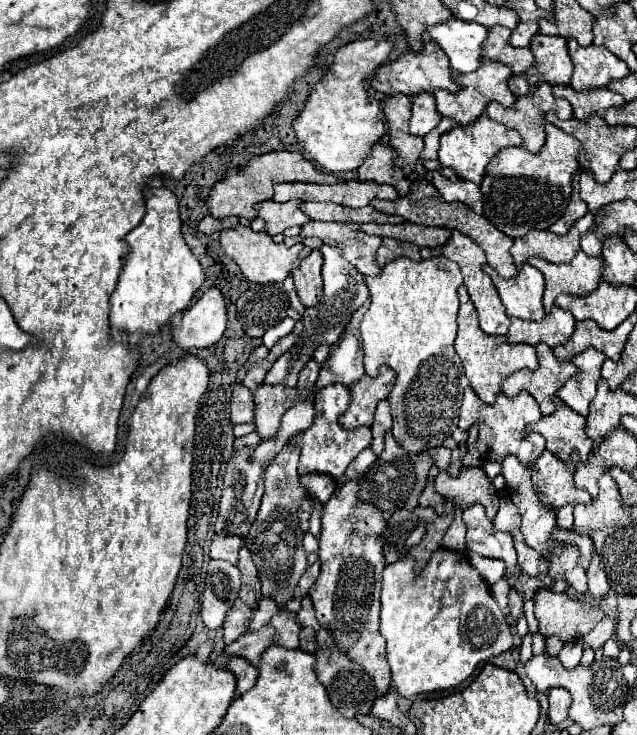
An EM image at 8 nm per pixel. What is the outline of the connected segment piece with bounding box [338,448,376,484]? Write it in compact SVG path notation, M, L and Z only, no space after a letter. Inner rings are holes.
M366 448L366 450L362 450L354 460L352 460L352 464L348 466L348 470L346 470L346 474L344 474L344 478L338 482L338 484L342 484L342 482L346 482L346 480L352 480L352 478L358 478L358 476L362 476L366 470L368 470L368 466L372 464L376 460L376 456L374 456L374 452L370 450L370 448Z

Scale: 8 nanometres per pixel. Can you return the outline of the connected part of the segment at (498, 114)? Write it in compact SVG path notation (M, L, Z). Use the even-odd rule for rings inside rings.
M544 82L542 86L538 86L538 88L534 90L534 94L530 94L530 96L526 96L526 98L518 98L512 108L504 108L504 106L500 106L500 104L496 104L496 102L492 102L490 106L486 106L486 114L488 114L494 122L500 122L500 124L504 124L504 126L508 126L508 128L516 128L516 130L518 130L518 134L520 134L522 140L524 140L524 148L526 148L528 152L532 152L532 154L538 154L538 152L542 150L544 142L546 142L546 132L544 132L542 124L544 124L544 116L546 116L548 112L554 112L560 120L570 120L570 118L574 116L570 102L566 102L566 100L562 100L562 98L554 98L554 96L552 96L552 86L546 84L546 82Z

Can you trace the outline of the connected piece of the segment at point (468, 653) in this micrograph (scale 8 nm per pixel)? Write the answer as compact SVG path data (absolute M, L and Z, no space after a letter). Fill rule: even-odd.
M438 548L426 568L418 575L414 572L415 566L414 558L402 558L394 564L388 564L382 574L380 596L380 633L388 644L392 686L406 698L422 692L440 692L454 688L464 682L480 662L486 662L512 648L512 634L506 616L494 600L488 584L470 566L464 552Z

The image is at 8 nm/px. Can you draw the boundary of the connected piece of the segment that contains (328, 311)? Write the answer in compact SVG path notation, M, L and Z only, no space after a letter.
M322 244L320 252L324 254L324 266L322 266L322 278L324 278L324 296L322 302L318 302L316 306L308 308L304 314L304 330L300 334L300 340L292 346L292 352L298 354L298 358L292 362L292 370L288 374L288 378L284 380L286 386L294 388L296 380L298 380L298 372L302 370L302 366L312 358L312 352L316 346L320 344L334 344L340 334L346 330L346 324L350 322L350 316L368 302L368 286L364 282L364 274L358 272L344 256L342 250L338 250L336 246L328 246Z

